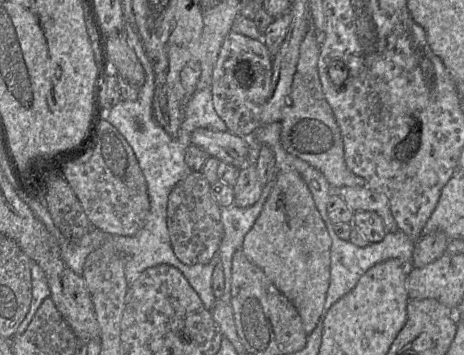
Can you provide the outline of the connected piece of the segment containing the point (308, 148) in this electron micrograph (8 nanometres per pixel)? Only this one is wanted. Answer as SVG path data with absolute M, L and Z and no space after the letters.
M312 19L311 22L308 23L308 28L306 31L306 34L302 40L302 43L300 45L300 49L299 49L299 58L298 58L298 63L297 63L297 67L296 67L296 72L293 76L293 81L292 81L292 85L291 85L291 90L288 96L288 101L286 106L283 108L282 110L282 118L281 118L281 134L280 134L280 140L281 140L281 144L283 146L283 148L291 155L294 155L300 159L302 159L303 161L307 162L308 164L310 164L311 166L313 166L314 168L318 169L327 179L328 183L330 184L330 186L332 187L333 190L341 188L341 187L362 187L362 186L366 186L366 181L364 178L354 174L346 165L345 163L345 159L344 159L344 145L343 145L343 139L342 139L342 135L341 135L341 131L340 128L336 122L336 119L334 117L333 111L330 107L330 105L328 104L323 90L322 90L322 85L320 82L320 78L319 78L319 74L318 74L318 58L319 58L319 54L320 54L320 39L318 38L317 34L316 34L316 30L315 27L312 23Z

